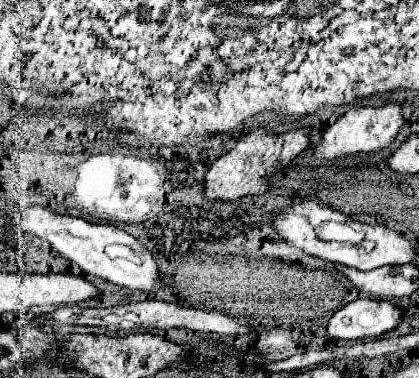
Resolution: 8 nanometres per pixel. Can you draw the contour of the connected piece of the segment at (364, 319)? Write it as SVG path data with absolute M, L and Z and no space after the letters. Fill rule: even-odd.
M360 298L346 304L330 318L326 334L330 338L340 338L340 340L360 340L360 338L380 336L392 330L398 324L400 316L402 310L386 300L378 302L370 298Z

